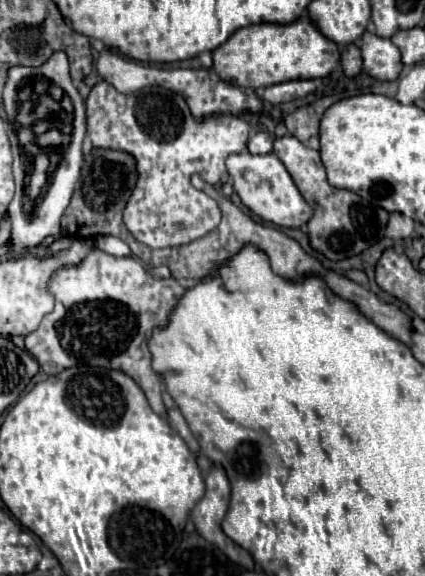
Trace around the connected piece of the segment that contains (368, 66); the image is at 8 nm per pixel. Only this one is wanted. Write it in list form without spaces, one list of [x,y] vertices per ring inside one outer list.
[[[365,31],[357,41],[357,47],[361,49],[363,71],[367,75],[381,81],[397,79],[403,63],[401,63],[401,53],[389,39],[383,39],[371,31]]]

